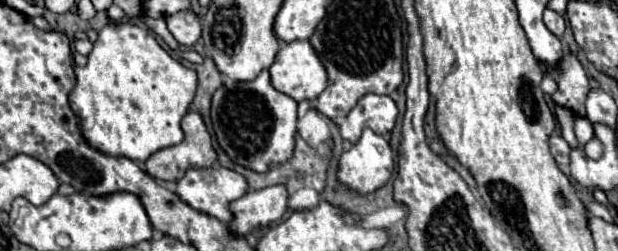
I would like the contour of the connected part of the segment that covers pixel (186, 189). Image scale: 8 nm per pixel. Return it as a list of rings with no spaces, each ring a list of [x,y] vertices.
[[[214,167],[190,169],[178,181],[178,189],[176,189],[176,193],[182,197],[182,201],[186,201],[190,207],[194,207],[194,209],[198,209],[206,215],[212,215],[212,217],[220,219],[224,225],[228,225],[232,221],[232,211],[228,209],[228,205],[232,201],[240,199],[246,191],[248,191],[246,177],[232,171],[232,169],[226,169],[226,167],[220,167],[220,169],[214,169]]]

